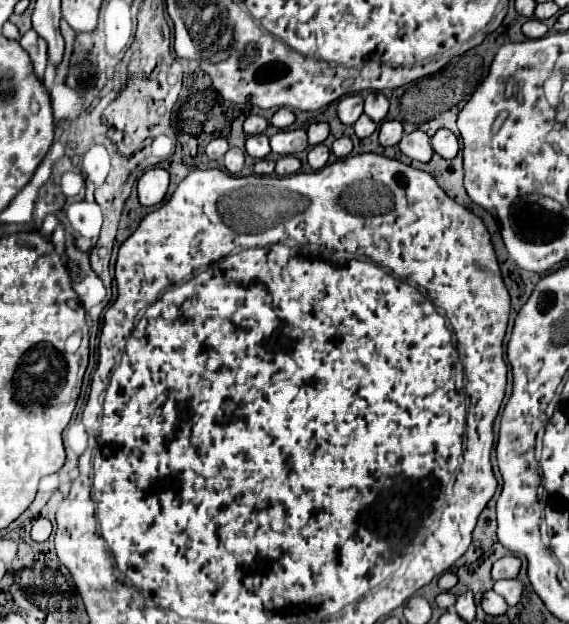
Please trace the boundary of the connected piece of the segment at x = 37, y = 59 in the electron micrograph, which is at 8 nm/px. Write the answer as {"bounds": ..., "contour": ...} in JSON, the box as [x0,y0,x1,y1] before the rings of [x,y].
{"bounds":[19,29,47,77],"contour":[[[29,29],[21,39],[19,39],[21,47],[29,53],[31,61],[33,61],[33,67],[35,67],[35,73],[39,77],[43,77],[43,71],[47,67],[47,43],[35,33],[35,29]]]}

